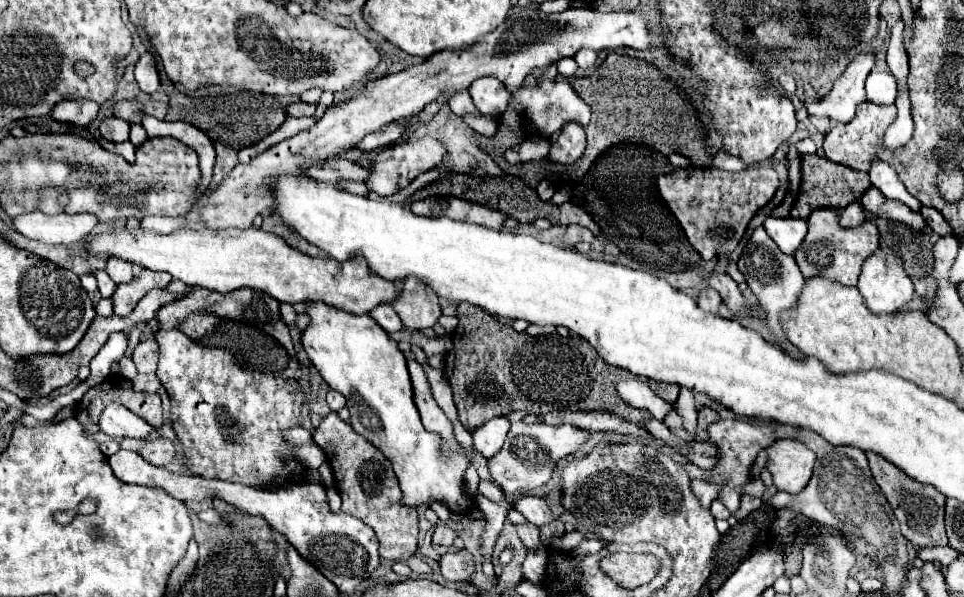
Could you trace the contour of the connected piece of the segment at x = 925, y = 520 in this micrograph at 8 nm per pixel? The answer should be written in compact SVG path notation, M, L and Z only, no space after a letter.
M867 452L867 458L869 458L869 466L871 466L875 482L879 484L889 504L893 506L893 512L901 524L901 532L913 544L915 552L921 552L927 546L947 546L947 536L945 536L945 526L943 526L945 496L939 494L933 486L921 484L909 478L895 464L885 460L883 456L877 456L875 452Z

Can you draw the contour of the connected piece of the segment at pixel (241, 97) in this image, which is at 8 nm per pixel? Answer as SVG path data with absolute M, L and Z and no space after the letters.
M173 90L169 94L169 114L167 120L183 120L199 130L203 130L213 142L225 144L229 148L241 150L245 146L251 146L277 130L285 122L285 106L281 106L273 96L259 94L259 92L231 92L231 94L219 94L219 96L203 96L203 98L189 98L187 94L181 94Z

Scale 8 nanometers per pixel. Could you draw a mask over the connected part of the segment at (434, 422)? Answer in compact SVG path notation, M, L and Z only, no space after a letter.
M409 358L407 368L409 368L409 374L411 374L411 382L413 382L415 404L419 408L425 430L437 432L443 440L451 440L453 438L453 426L447 420L447 416L443 414L443 410L437 406L421 364L415 358Z

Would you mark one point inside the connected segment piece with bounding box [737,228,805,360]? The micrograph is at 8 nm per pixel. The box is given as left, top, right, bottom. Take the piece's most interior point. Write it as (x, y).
(773, 277)

